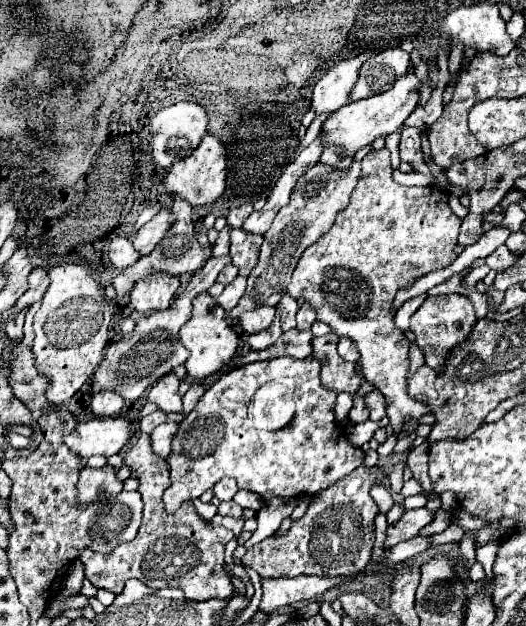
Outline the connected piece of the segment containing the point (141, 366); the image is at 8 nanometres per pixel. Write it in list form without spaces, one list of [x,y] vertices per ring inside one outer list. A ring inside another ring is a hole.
[[[213,257],[207,261],[205,269],[197,271],[191,279],[191,283],[187,285],[187,289],[169,305],[169,309],[165,311],[157,311],[151,313],[147,317],[137,319],[135,329],[131,335],[121,337],[121,341],[111,343],[107,347],[107,353],[93,377],[93,387],[101,389],[101,391],[115,391],[117,395],[121,395],[125,401],[133,403],[137,401],[149,387],[153,387],[163,375],[171,373],[177,365],[183,365],[189,357],[189,351],[181,345],[179,341],[179,329],[185,321],[191,319],[191,301],[193,297],[197,297],[199,293],[207,291],[215,281],[219,271],[231,263],[231,257]]]

